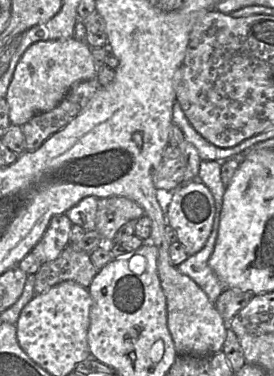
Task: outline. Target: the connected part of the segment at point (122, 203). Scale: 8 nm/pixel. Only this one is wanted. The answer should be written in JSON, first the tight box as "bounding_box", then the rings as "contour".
{"bounding_box":[95,197,143,243],"contour":[[[126,197],[98,199],[95,230],[100,233],[105,243],[110,243],[121,226],[143,215],[142,207]]]}

